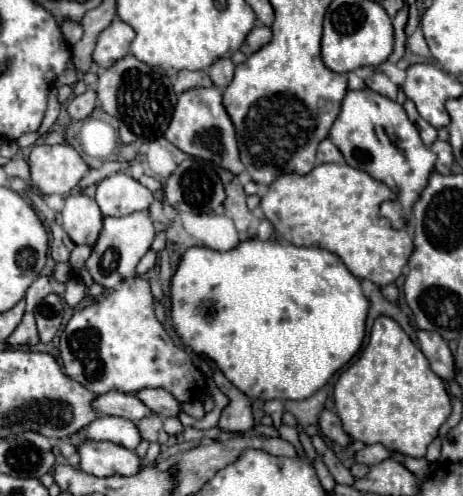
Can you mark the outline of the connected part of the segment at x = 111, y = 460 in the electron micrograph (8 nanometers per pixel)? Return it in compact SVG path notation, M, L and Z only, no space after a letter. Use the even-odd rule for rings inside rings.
M86 439L76 449L76 453L80 457L78 467L94 477L110 477L116 473L134 475L142 467L142 461L136 457L134 451L128 451L110 441Z

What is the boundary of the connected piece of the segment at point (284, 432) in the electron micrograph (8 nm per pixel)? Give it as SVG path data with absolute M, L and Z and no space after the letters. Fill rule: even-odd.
M282 425L282 427L278 429L278 433L280 433L280 437L282 437L282 439L290 441L290 443L292 443L292 445L298 449L298 455L300 455L300 457L304 457L302 445L300 445L300 441L298 441L298 431L296 431L296 427L290 427L290 425Z

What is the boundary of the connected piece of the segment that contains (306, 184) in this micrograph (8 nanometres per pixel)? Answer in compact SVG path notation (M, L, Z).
M322 163L308 175L280 175L268 187L260 207L286 241L326 249L338 255L358 279L370 279L384 287L402 275L414 251L408 225L394 229L390 221L380 215L380 205L392 199L396 199L396 193L366 171L350 167L348 163Z

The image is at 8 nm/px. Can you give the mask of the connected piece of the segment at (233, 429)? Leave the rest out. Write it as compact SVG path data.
M216 371L214 373L214 381L220 387L220 391L230 397L230 405L222 411L222 417L218 421L218 429L224 431L224 433L232 433L232 435L244 435L244 433L248 433L254 427L250 399L244 393L240 393L222 375L222 371Z

